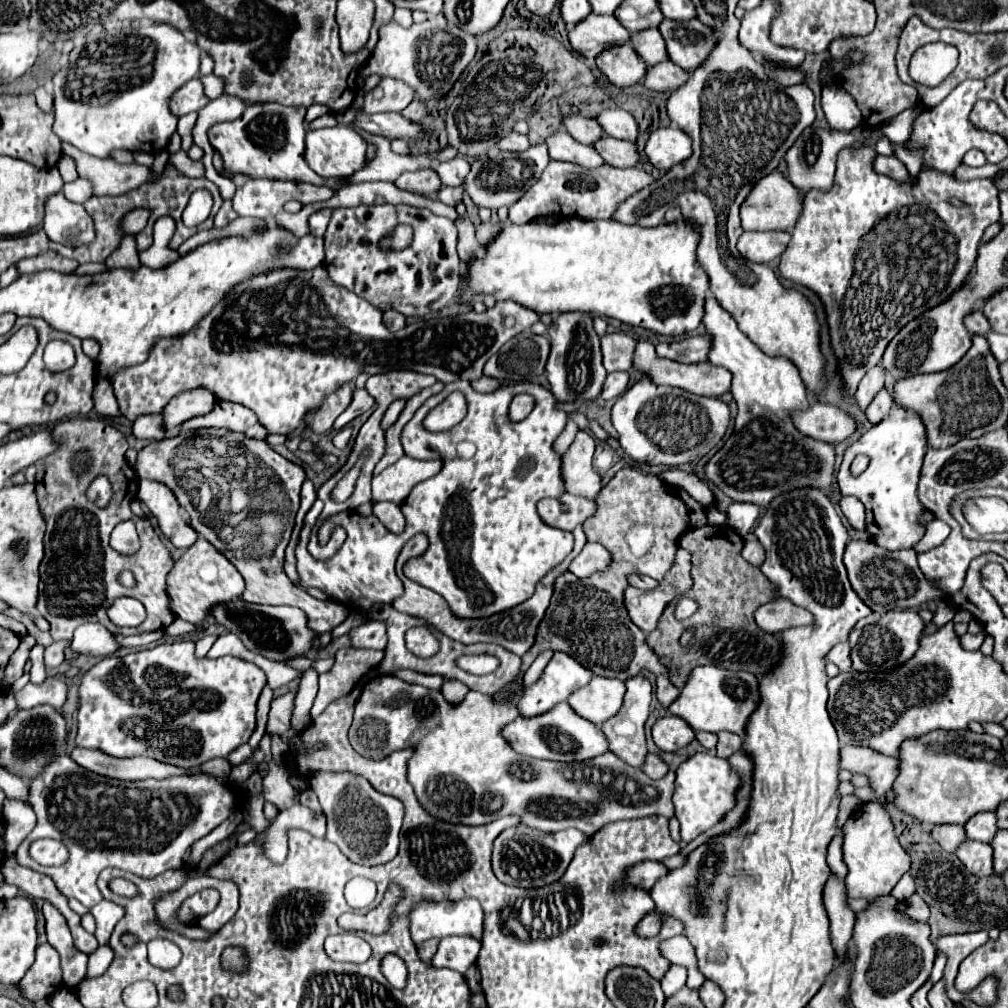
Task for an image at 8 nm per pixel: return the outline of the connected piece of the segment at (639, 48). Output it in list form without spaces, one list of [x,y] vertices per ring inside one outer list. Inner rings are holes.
[[[656,27],[632,33],[630,35],[630,43],[632,43],[634,51],[642,57],[642,61],[646,61],[648,67],[668,59],[664,39],[662,39],[662,35],[660,35],[660,31]]]

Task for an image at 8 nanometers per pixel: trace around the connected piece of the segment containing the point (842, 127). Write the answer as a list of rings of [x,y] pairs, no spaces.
[[[832,83],[822,89],[822,111],[830,129],[844,133],[850,133],[854,127],[858,127],[862,115],[854,99],[846,95],[846,91],[842,91],[838,83]]]

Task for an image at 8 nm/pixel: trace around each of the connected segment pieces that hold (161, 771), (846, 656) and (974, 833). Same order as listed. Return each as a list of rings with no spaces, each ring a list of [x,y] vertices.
[[[74,749],[70,755],[80,767],[86,767],[92,773],[120,779],[120,781],[138,781],[138,779],[168,779],[172,775],[184,775],[184,769],[160,763],[150,757],[134,757],[134,759],[114,759],[110,755],[102,755],[102,751],[92,749]]]
[[[844,641],[844,643],[838,643],[830,649],[828,653],[828,661],[836,663],[840,671],[850,671],[852,669],[852,659],[850,659],[850,645]]]
[[[982,811],[982,813],[974,815],[972,819],[968,819],[964,825],[968,839],[982,841],[982,843],[990,843],[996,829],[998,829],[996,827],[996,815],[992,811]]]

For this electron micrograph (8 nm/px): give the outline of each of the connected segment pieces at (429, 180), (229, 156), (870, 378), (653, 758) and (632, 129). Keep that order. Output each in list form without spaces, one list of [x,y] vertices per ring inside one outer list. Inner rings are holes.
[[[432,169],[414,171],[414,173],[402,173],[394,181],[394,185],[398,189],[412,191],[412,193],[418,193],[418,195],[424,195],[424,197],[434,197],[440,191],[440,187],[442,187],[438,175]]]
[[[258,103],[246,107],[246,111],[226,123],[210,127],[210,145],[222,155],[224,167],[222,177],[234,179],[236,175],[246,175],[250,179],[272,179],[272,181],[302,181],[314,185],[326,185],[332,191],[346,187],[346,179],[320,177],[302,159],[304,149],[304,107],[286,107],[280,103]]]
[[[876,365],[874,369],[870,369],[866,373],[866,377],[860,381],[858,385],[858,391],[856,391],[856,401],[858,401],[858,407],[862,413],[866,413],[868,405],[872,403],[872,399],[876,397],[876,393],[884,387],[884,371],[882,371],[882,365]]]
[[[646,755],[646,761],[642,763],[642,771],[644,771],[650,779],[660,779],[662,775],[666,775],[668,767],[666,767],[666,763],[664,763],[658,755]]]
[[[620,107],[600,111],[596,121],[604,129],[604,133],[608,133],[610,137],[626,139],[626,141],[636,141],[636,137],[638,137],[638,125],[636,125],[634,117]]]

